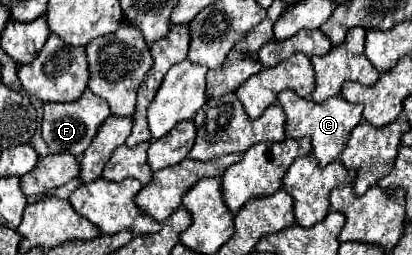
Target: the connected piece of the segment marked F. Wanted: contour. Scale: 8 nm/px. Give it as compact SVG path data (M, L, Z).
M88 88L84 90L84 94L74 100L74 102L64 102L64 104L44 104L44 116L42 116L42 138L48 146L48 150L52 154L60 154L60 152L68 152L74 156L82 156L86 152L86 148L90 146L90 142L96 136L98 126L110 116L110 108L108 102L104 102L104 98L94 96Z

